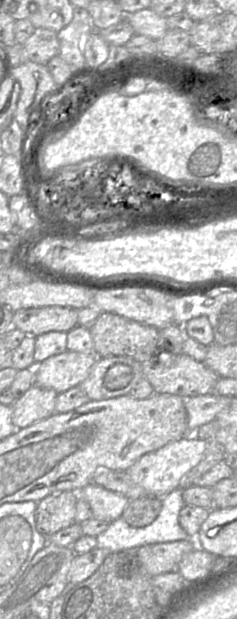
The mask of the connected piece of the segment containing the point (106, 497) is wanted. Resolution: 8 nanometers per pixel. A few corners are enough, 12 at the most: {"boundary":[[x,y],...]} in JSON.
{"boundary":[[90,483],[78,492],[93,517],[111,523],[129,499]]}

